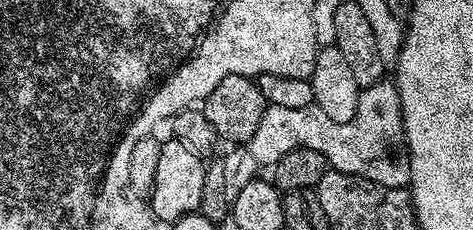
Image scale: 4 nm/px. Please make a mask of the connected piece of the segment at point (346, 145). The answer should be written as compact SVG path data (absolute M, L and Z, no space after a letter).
M382 79L371 87L361 90L359 103L355 107L355 119L347 119L347 123L335 123L335 119L323 115L323 111L316 103L307 107L266 105L263 119L259 119L259 127L255 130L255 135L251 135L247 147L251 155L255 155L257 164L261 167L276 165L279 159L283 159L283 155L287 155L287 151L310 149L319 151L319 155L323 155L325 164L330 170L371 179L371 183L379 183L383 187L404 189L409 183L409 150L405 147L401 100L396 84L389 79Z

